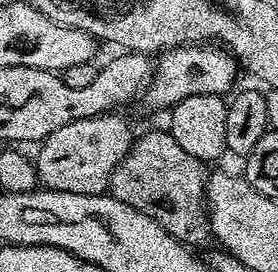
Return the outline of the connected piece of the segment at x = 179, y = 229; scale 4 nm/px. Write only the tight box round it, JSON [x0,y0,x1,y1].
[109,130,212,245]

